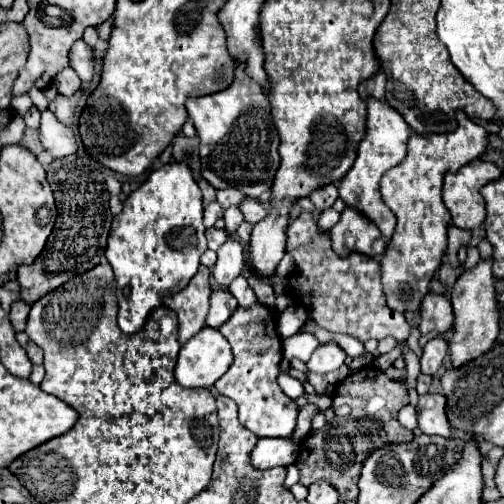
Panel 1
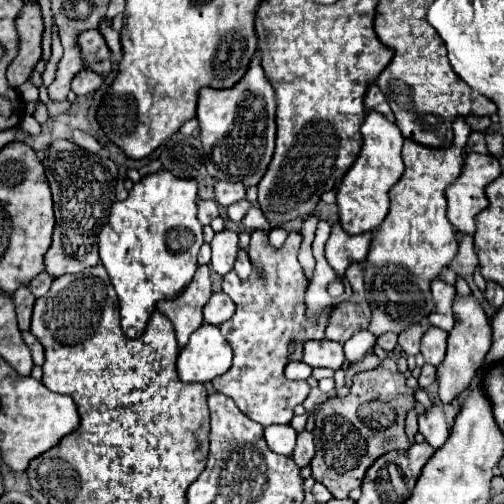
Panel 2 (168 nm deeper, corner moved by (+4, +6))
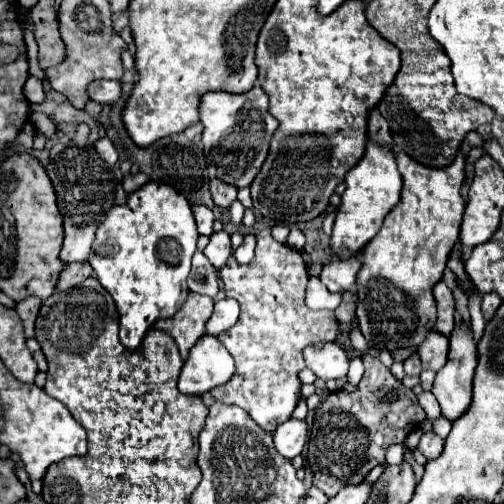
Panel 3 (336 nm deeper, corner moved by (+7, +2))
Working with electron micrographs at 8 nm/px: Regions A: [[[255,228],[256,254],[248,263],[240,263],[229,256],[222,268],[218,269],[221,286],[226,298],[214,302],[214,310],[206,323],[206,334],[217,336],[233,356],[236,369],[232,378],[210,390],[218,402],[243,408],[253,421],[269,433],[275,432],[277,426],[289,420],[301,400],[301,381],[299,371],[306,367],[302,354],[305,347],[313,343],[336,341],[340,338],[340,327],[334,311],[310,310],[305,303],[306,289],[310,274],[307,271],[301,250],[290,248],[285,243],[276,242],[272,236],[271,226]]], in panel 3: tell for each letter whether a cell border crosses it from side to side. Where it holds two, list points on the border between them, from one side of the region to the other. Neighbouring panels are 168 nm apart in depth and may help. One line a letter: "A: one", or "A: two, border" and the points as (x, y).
A: two, border (226, 297), (233, 298), (238, 304), (238, 318), (233, 325), (217, 336)

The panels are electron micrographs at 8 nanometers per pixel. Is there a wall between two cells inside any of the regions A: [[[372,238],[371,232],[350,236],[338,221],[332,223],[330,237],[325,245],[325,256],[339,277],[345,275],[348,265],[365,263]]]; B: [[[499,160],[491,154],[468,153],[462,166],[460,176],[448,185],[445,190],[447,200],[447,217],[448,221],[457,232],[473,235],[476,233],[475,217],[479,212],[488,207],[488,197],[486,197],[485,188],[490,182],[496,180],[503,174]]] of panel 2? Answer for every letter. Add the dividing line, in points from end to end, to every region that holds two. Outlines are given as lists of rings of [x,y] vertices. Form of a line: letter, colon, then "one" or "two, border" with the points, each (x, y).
A: one
B: one

